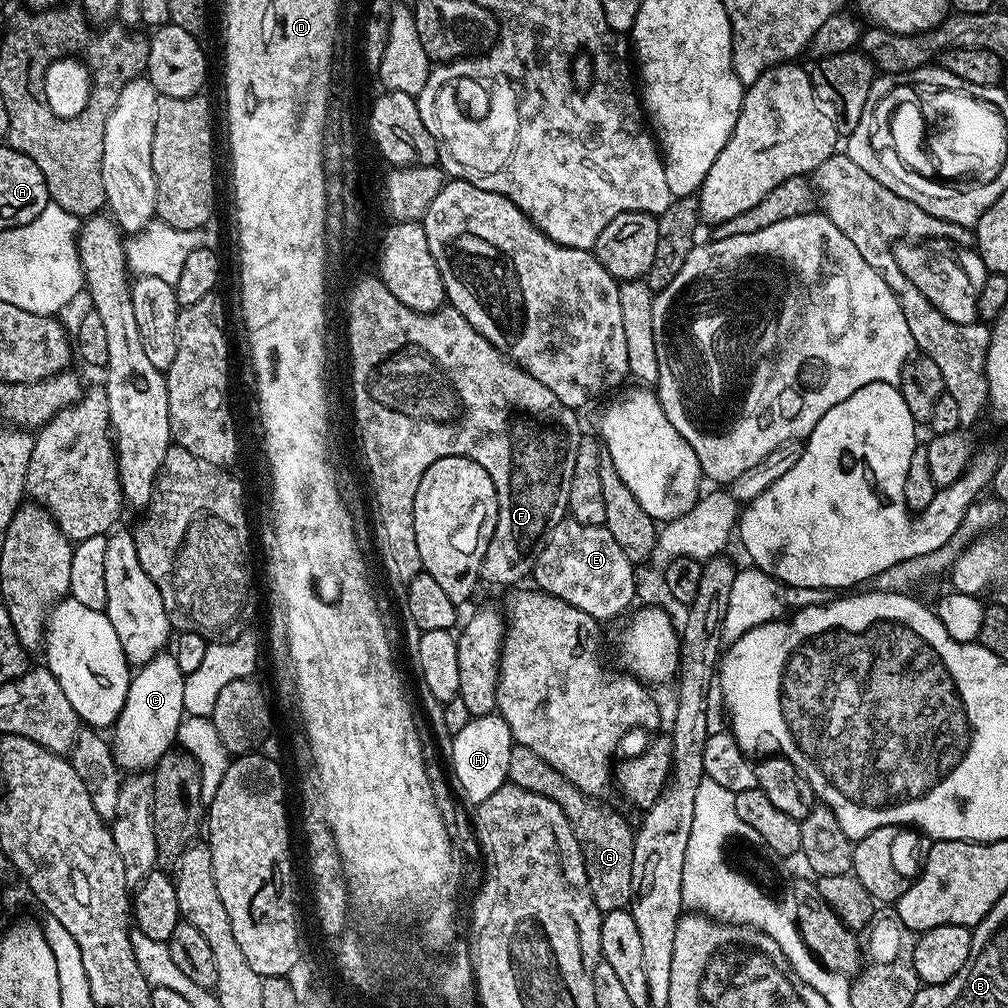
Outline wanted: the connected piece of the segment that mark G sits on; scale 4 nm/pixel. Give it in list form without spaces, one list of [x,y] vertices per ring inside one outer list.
[[[516,744],[510,750],[508,780],[522,786],[524,790],[534,790],[534,794],[542,794],[550,798],[550,802],[558,802],[558,806],[562,806],[562,814],[566,814],[582,846],[590,894],[596,905],[600,907],[601,913],[628,908],[632,902],[636,841],[633,825],[628,825],[618,813],[603,808],[600,802],[587,796],[578,786],[574,786],[574,782],[566,778],[566,774],[558,774],[558,770],[550,766],[550,762],[538,758],[534,750],[526,750],[526,746],[521,744]]]

